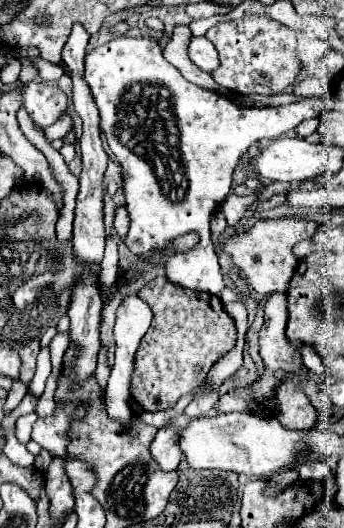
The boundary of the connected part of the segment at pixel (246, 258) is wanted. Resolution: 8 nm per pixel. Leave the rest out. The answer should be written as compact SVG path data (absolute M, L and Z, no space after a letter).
M277 217L277 219L257 219L255 225L239 235L231 235L223 239L223 251L231 257L233 267L237 267L249 287L259 295L269 295L273 291L287 291L287 285L295 273L295 253L293 247L299 241L311 239L317 231L317 223L295 219L295 217Z

